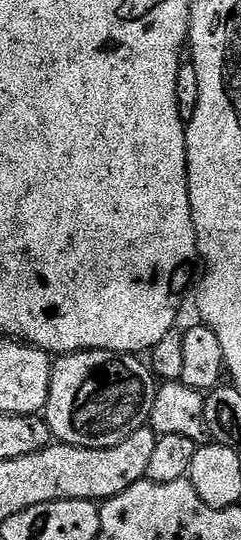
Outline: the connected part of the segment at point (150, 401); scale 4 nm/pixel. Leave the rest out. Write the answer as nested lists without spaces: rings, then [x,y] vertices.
[[[79,350],[75,354],[66,354],[58,357],[52,363],[53,375],[49,381],[49,398],[45,401],[43,417],[49,423],[49,433],[58,443],[66,446],[78,446],[79,448],[111,448],[115,444],[119,444],[123,440],[127,440],[127,436],[131,436],[136,430],[146,429],[149,417],[151,416],[151,408],[155,404],[155,396],[159,385],[158,379],[155,377],[152,369],[148,365],[141,363],[140,357],[132,354],[116,354],[110,350]]]

